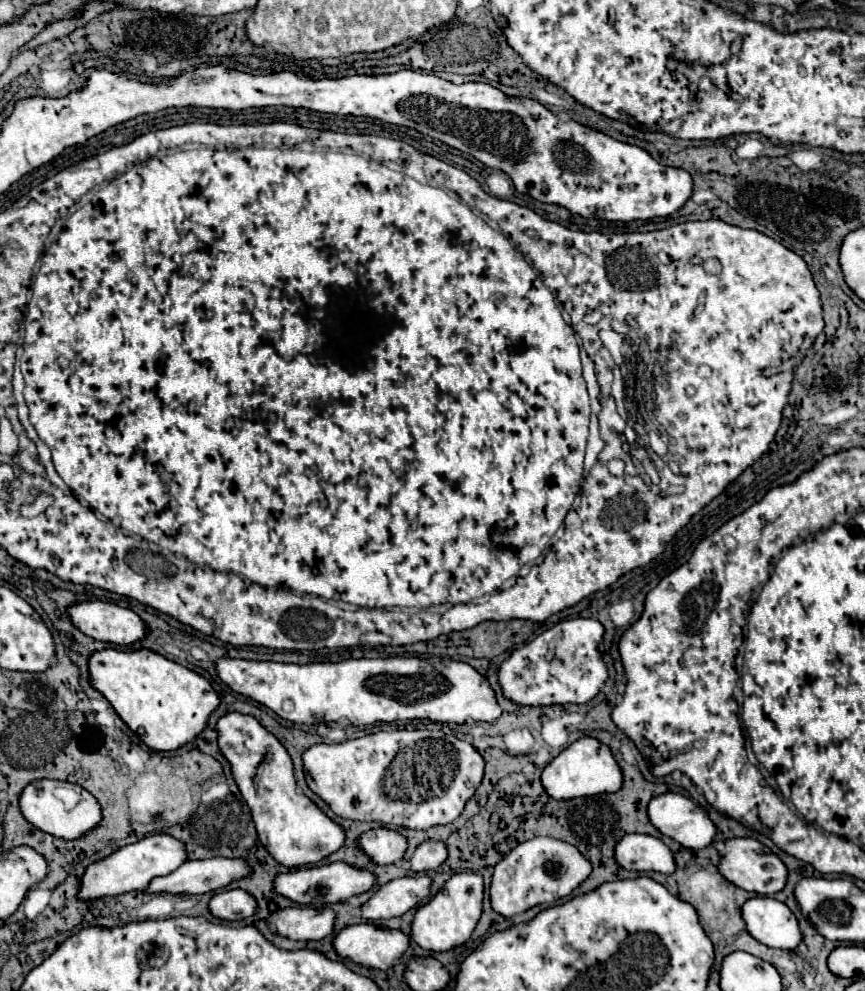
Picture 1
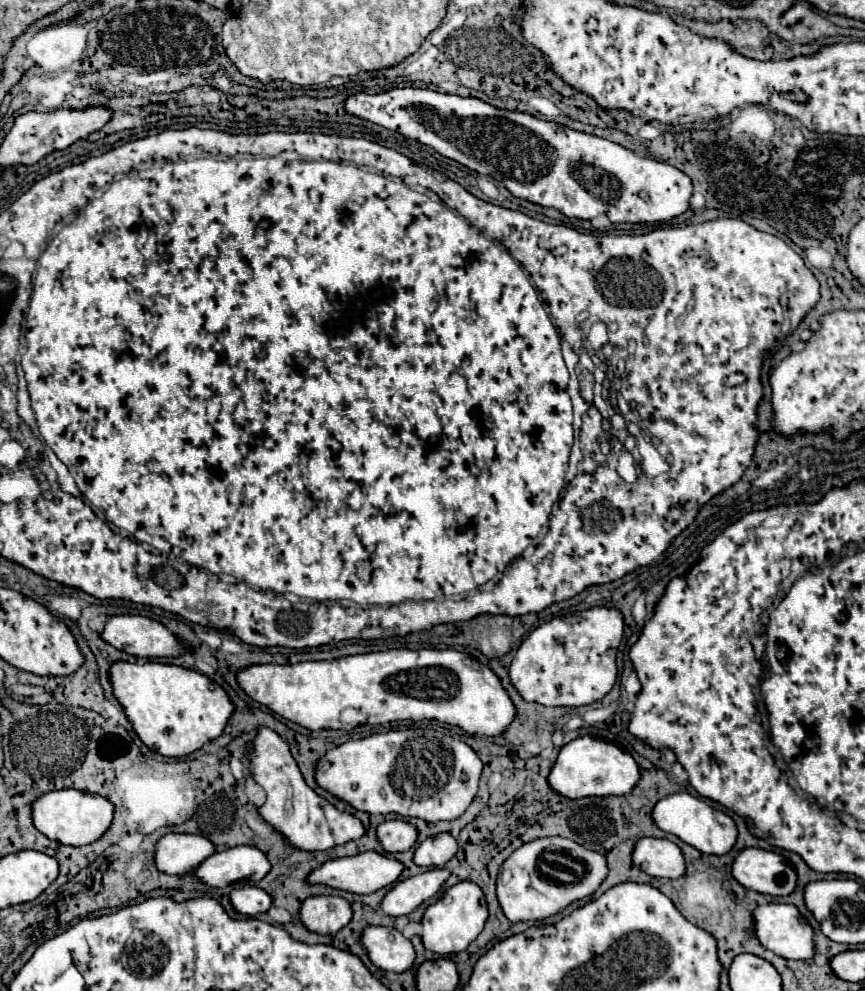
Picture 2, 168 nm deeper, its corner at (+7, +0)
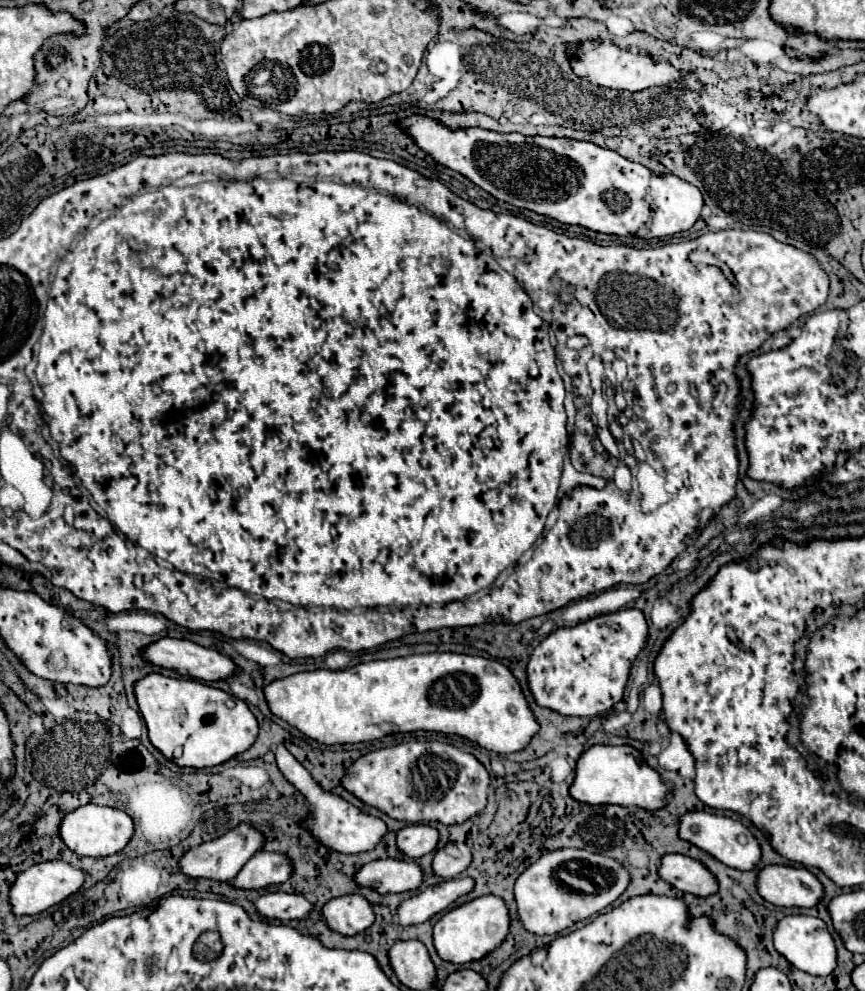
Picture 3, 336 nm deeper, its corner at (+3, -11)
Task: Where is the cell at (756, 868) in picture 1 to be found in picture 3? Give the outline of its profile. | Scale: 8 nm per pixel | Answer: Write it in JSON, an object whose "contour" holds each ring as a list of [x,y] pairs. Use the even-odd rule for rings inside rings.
{"contour":[[[766,865],[758,871],[756,889],[778,907],[814,907],[822,897],[820,881],[804,867]]]}

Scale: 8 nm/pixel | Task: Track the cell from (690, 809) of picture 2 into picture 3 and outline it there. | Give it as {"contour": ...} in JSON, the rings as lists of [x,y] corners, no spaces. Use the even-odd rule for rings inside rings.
{"contour":[[[688,811],[680,817],[678,835],[680,835],[680,839],[710,853],[720,863],[734,867],[734,869],[740,869],[740,871],[750,871],[760,861],[760,847],[758,847],[754,835],[740,821],[730,819],[730,817],[710,815],[706,811]]]}

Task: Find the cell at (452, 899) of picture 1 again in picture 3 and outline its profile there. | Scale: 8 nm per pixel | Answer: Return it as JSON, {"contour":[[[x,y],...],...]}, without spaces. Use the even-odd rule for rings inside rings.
{"contour":[[[478,897],[444,913],[444,917],[434,925],[434,947],[440,959],[464,965],[482,959],[486,953],[496,949],[508,933],[508,923],[508,907],[500,897]]]}

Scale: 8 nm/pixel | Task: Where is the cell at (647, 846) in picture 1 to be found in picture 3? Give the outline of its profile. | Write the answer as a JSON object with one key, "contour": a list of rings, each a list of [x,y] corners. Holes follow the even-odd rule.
{"contour":[[[680,853],[662,855],[658,877],[684,893],[692,893],[698,897],[708,897],[710,893],[718,891],[714,875],[698,861]]]}

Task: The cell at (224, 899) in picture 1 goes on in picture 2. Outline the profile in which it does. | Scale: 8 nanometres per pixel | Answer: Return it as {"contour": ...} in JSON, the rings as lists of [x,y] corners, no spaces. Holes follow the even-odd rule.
{"contour":[[[244,886],[244,888],[236,888],[230,892],[230,900],[232,906],[246,916],[256,916],[260,912],[268,912],[272,906],[272,898],[270,894],[266,894],[266,890],[258,888],[258,886]]]}

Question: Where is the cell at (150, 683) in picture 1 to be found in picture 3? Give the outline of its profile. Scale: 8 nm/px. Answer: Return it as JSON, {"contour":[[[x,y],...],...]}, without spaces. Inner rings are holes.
{"contour":[[[150,673],[134,683],[134,695],[148,727],[150,743],[178,767],[202,769],[220,765],[230,757],[246,751],[258,735],[256,717],[244,701],[236,699],[234,707],[226,707],[224,701],[232,695],[196,679],[176,679]],[[176,747],[182,747],[180,757],[174,757]]]}

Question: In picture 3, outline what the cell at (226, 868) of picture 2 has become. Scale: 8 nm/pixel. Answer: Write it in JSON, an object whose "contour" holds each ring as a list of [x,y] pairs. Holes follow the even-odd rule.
{"contour":[[[258,851],[234,877],[236,889],[262,889],[268,885],[284,883],[290,877],[290,861],[280,853]]]}

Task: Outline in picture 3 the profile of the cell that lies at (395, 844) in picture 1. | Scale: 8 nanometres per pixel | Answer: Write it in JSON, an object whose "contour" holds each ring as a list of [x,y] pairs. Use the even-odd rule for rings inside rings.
{"contour":[[[408,825],[396,833],[398,851],[410,859],[418,859],[434,851],[438,843],[438,831],[428,825]]]}

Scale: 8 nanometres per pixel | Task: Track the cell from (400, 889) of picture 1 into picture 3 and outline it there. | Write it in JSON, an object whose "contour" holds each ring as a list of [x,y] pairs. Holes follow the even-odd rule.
{"contour":[[[470,877],[464,879],[450,879],[436,885],[426,887],[418,895],[406,899],[400,903],[396,915],[400,925],[418,925],[428,921],[432,915],[444,911],[452,901],[456,901],[460,895],[468,893],[474,887],[474,881]]]}

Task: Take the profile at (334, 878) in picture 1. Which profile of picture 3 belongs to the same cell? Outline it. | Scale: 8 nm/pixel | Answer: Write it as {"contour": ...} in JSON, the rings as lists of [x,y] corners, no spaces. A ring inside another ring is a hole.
{"contour":[[[378,859],[362,865],[354,873],[354,883],[372,887],[378,895],[412,891],[422,883],[422,869],[414,861]]]}

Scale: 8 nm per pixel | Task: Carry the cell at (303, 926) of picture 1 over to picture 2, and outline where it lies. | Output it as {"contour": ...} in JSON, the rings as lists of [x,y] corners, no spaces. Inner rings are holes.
{"contour":[[[312,896],[302,904],[302,924],[318,934],[336,934],[352,920],[352,906],[340,896]]]}

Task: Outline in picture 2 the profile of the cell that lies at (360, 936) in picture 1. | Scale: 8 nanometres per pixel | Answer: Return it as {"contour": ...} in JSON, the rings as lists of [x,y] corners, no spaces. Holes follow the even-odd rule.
{"contour":[[[368,926],[362,934],[362,944],[368,950],[370,960],[394,974],[402,974],[412,968],[416,952],[410,940],[406,940],[396,928]]]}

